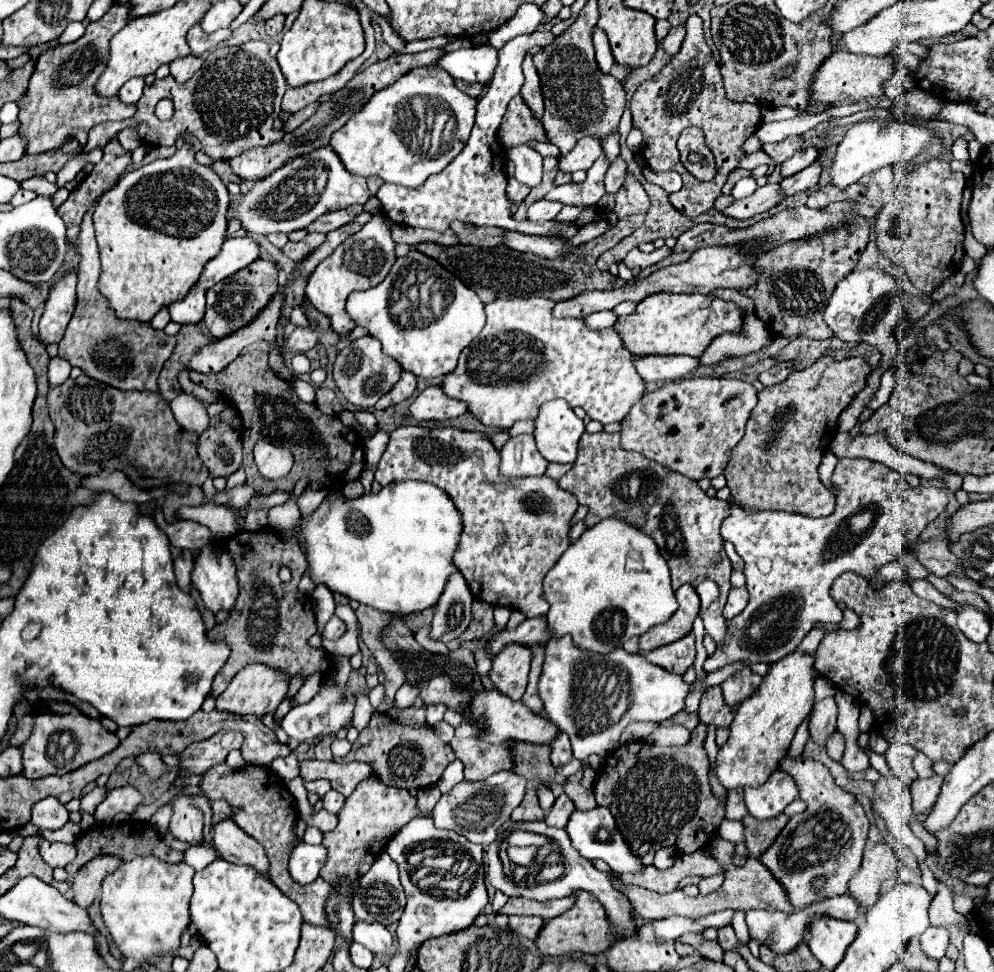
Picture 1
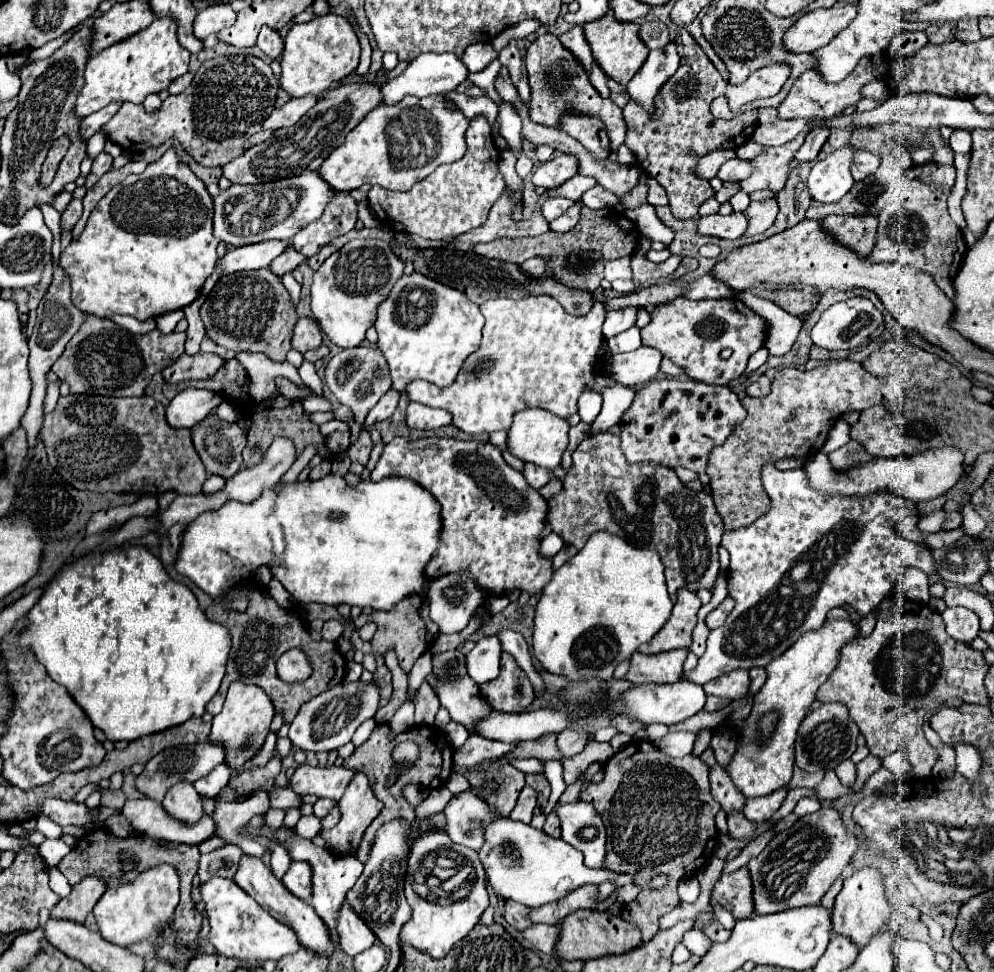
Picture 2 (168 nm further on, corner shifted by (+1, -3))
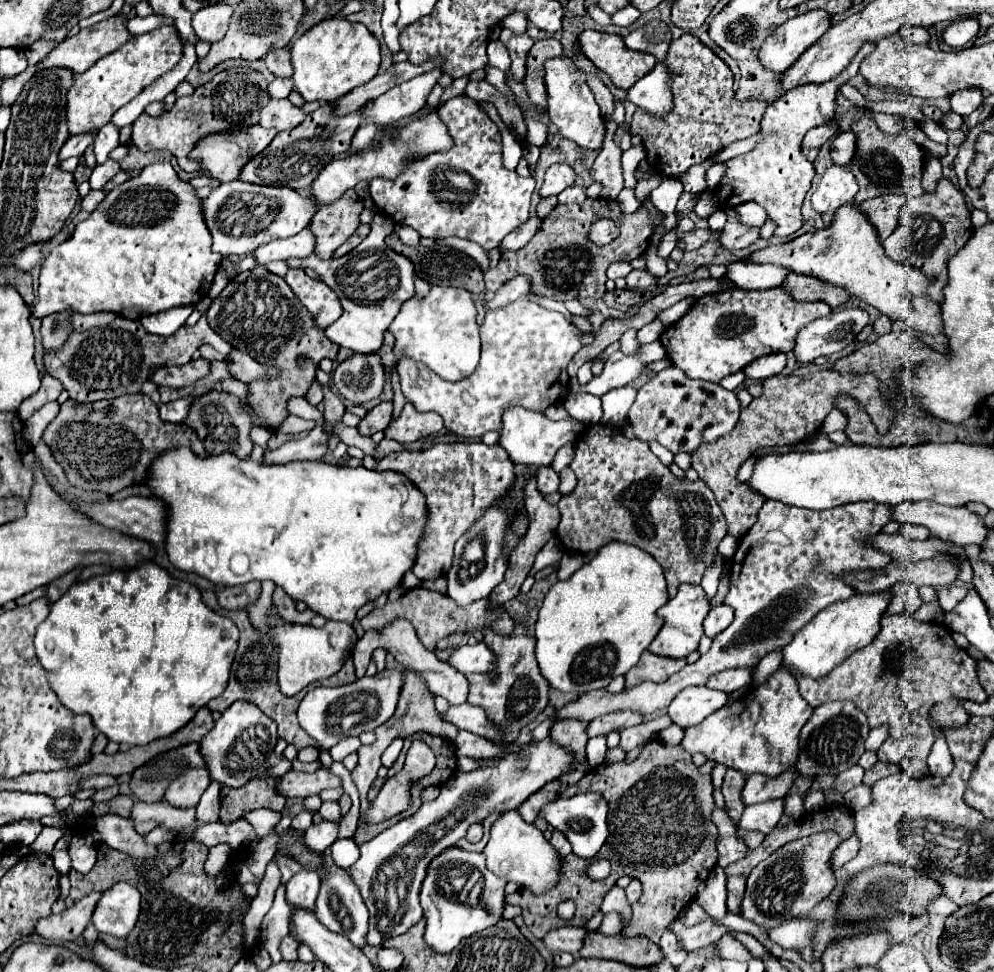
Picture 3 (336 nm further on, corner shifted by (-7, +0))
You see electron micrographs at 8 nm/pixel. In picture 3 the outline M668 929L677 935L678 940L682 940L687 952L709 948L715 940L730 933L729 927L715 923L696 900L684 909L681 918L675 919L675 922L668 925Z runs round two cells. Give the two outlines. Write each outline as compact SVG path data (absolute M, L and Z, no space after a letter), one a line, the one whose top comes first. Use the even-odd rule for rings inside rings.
M693 900L691 904L684 909L683 915L681 915L680 922L684 926L691 927L705 921L710 915L705 911L705 908Z
M711 916L691 927L684 926L678 918L668 925L668 929L677 935L678 940L682 940L687 952L696 951L699 948L709 948L715 943L715 940L730 933L729 927L718 925Z

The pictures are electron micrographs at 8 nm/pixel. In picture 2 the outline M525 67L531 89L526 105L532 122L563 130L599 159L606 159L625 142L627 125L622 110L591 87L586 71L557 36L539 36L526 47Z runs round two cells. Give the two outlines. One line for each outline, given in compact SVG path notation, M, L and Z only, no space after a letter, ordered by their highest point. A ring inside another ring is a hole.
M549 33L539 36L526 47L525 67L531 89L531 97L526 105L532 122L560 129L562 115L572 113L597 116L603 121L611 151L617 151L617 148L625 142L627 125L622 110L613 100L602 98L597 90L591 87L586 71L579 65L574 54L562 46L557 36Z
M572 113L562 115L560 130L578 140L596 158L606 159L612 152L603 121L597 116Z

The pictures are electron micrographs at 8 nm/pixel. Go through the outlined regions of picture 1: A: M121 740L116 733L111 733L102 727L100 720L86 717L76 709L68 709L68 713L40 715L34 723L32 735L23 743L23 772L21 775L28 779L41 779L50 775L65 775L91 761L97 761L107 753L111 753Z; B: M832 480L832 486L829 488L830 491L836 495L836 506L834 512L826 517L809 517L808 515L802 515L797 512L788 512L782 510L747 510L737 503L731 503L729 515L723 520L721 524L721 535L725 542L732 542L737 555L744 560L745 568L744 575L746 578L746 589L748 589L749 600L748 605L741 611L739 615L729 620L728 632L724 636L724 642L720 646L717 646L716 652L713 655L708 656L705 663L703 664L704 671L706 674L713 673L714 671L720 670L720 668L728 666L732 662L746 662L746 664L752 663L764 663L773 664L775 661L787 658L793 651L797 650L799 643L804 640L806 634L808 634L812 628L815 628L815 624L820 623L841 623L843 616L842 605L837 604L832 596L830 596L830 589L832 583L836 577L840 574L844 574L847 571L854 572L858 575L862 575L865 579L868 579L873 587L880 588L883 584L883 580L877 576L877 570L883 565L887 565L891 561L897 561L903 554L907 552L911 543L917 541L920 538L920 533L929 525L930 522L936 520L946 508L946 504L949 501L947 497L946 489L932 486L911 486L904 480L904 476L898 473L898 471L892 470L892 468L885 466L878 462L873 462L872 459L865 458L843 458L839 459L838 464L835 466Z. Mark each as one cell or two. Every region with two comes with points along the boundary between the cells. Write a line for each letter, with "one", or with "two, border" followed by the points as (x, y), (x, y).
A: one
B: one

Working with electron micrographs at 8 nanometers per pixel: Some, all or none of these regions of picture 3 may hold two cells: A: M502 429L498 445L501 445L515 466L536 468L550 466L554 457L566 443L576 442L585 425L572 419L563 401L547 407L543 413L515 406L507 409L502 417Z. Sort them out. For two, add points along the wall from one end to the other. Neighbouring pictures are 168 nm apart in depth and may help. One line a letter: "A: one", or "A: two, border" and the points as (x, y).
A: two, border (543, 414), (553, 420), (570, 418)

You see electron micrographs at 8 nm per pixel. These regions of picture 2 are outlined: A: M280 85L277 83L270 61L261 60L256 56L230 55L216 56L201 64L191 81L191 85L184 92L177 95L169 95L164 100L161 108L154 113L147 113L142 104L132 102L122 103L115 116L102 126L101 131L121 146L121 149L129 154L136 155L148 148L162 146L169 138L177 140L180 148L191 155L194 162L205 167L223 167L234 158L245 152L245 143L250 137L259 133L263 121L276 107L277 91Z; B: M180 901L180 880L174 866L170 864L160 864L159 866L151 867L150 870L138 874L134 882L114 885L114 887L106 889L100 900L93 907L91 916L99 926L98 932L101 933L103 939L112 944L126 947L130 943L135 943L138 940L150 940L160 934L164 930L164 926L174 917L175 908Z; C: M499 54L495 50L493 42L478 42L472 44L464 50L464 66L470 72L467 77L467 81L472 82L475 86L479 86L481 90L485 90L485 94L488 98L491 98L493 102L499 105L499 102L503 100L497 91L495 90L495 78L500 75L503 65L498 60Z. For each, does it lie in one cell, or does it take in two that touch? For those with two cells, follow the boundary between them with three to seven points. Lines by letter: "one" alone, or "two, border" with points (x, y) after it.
A: one
B: one
C: two, border (497, 58), (493, 59), (483, 69), (477, 72), (470, 72)

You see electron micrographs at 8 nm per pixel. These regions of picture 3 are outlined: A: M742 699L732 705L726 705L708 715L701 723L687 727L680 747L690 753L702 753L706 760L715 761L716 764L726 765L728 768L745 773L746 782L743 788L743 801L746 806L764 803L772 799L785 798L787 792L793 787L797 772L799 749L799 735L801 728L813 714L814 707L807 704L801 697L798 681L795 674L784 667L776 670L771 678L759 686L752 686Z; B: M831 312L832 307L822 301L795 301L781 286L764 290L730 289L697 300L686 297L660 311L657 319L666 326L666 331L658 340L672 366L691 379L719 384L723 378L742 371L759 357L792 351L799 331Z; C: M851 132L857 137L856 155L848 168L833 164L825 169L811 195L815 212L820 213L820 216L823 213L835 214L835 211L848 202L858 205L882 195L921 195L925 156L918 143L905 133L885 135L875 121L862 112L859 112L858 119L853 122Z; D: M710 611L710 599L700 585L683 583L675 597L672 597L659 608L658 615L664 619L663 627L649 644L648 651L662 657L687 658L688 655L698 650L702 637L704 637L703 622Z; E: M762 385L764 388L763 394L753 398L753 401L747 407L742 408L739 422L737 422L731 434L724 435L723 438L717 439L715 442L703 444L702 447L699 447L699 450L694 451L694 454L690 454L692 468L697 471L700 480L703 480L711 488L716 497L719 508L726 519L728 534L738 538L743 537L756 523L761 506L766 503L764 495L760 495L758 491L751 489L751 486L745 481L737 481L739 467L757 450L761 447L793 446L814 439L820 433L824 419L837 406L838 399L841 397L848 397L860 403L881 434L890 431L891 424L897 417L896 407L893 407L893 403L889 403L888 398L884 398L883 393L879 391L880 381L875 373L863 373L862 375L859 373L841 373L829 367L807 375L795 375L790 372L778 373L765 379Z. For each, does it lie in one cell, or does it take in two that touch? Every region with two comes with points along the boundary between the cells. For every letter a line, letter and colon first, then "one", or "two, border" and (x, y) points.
A: two, border (794, 767), (785, 768), (773, 776), (761, 773), (752, 773), (746, 776)
B: two, border (696, 300), (675, 322), (666, 326)
C: two, border (848, 168), (858, 186), (852, 201)
D: one
E: one

